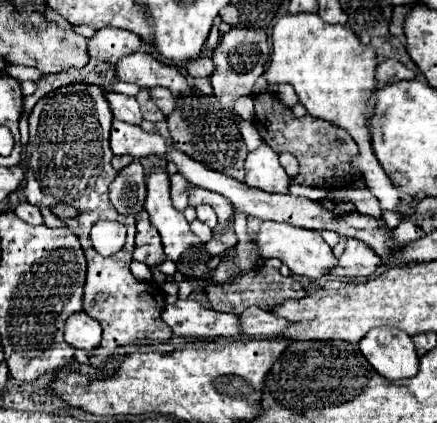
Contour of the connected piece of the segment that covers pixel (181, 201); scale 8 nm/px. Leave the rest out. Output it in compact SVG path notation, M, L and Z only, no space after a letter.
M172 174L170 176L170 188L172 188L172 202L176 210L184 210L188 206L188 192L190 192L190 182L180 176Z

